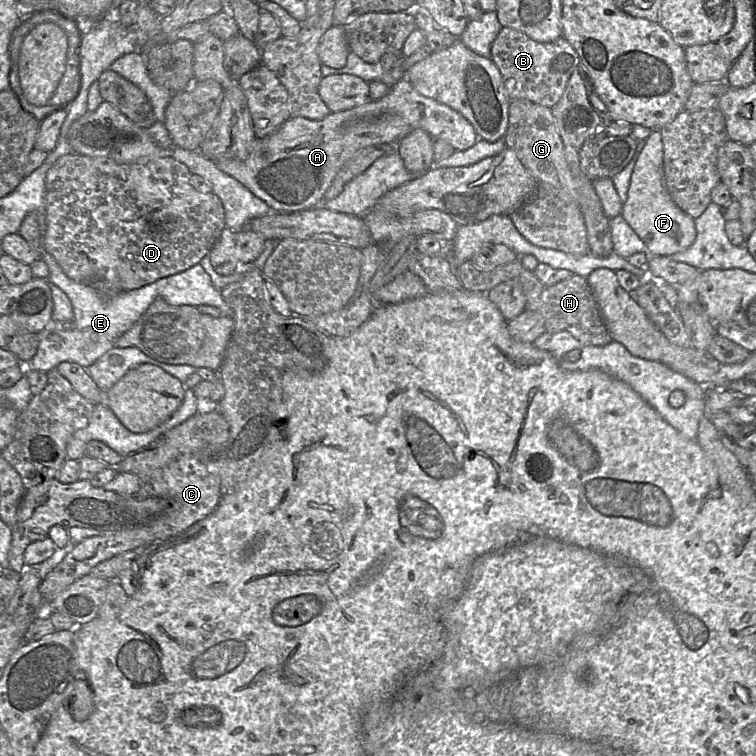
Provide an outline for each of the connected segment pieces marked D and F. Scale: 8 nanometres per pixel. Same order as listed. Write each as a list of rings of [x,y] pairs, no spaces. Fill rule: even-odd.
[[[76,153],[59,158],[47,171],[45,186],[46,231],[43,236],[43,247],[52,255],[62,271],[71,280],[80,283],[92,283],[102,279],[127,292],[151,284],[161,278],[181,273],[199,264],[211,250],[222,230],[225,228],[224,208],[220,198],[213,192],[203,193],[194,189],[189,180],[191,171],[182,162],[173,157],[160,157],[146,163],[119,164],[107,157],[90,157]]]
[[[659,130],[647,137],[634,166],[627,200],[622,204],[621,215],[644,242],[649,255],[669,256],[689,248],[696,239],[694,219],[682,211],[670,197],[663,166],[663,142]]]

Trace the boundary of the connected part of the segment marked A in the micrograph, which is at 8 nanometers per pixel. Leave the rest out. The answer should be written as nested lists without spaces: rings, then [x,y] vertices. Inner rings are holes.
[[[400,79],[389,92],[378,100],[369,100],[363,105],[341,112],[330,112],[322,120],[290,117],[275,132],[264,138],[256,138],[249,155],[243,159],[223,158],[215,161],[225,173],[235,178],[256,197],[277,212],[290,213],[313,208],[324,201],[324,194],[338,172],[360,150],[377,144],[397,144],[401,138],[415,129],[427,132],[433,140],[449,143],[455,151],[464,151],[478,140],[473,126],[449,106],[419,94],[407,80]]]

